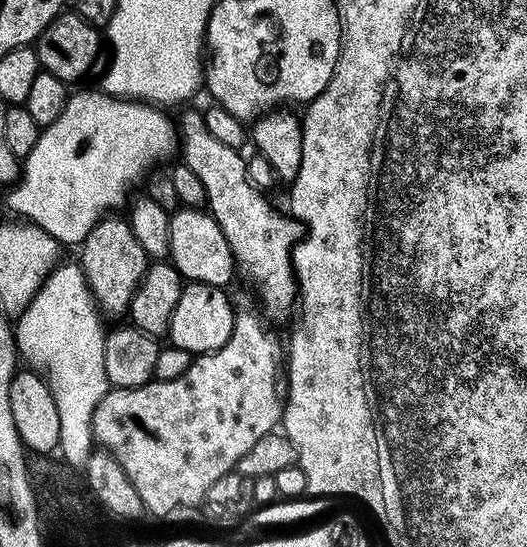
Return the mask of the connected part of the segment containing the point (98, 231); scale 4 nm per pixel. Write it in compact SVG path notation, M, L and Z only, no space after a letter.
M103 217L90 230L88 237L82 240L80 266L86 278L86 284L94 294L94 302L99 308L107 316L108 314L125 316L130 310L134 290L138 288L138 282L146 272L148 257L144 249L140 249L140 241L136 241L129 222L125 218L114 218L118 217Z

